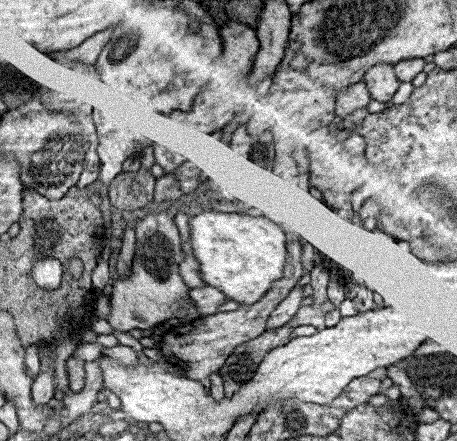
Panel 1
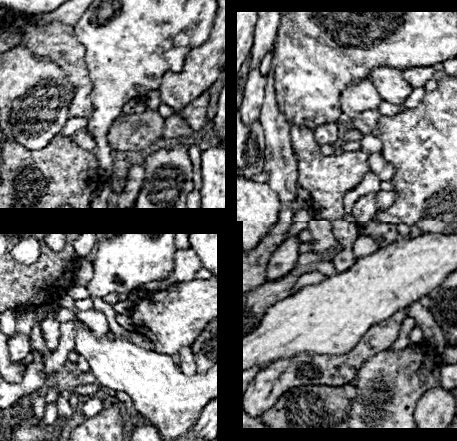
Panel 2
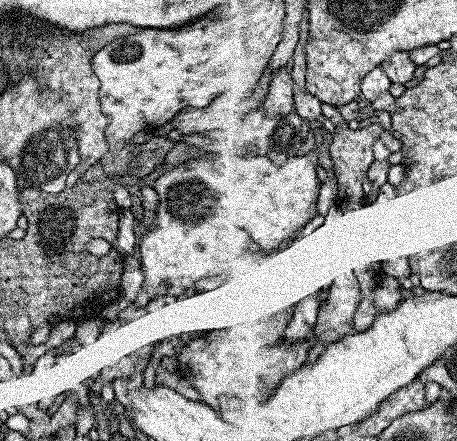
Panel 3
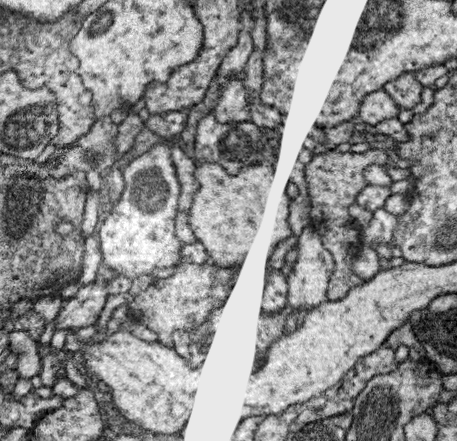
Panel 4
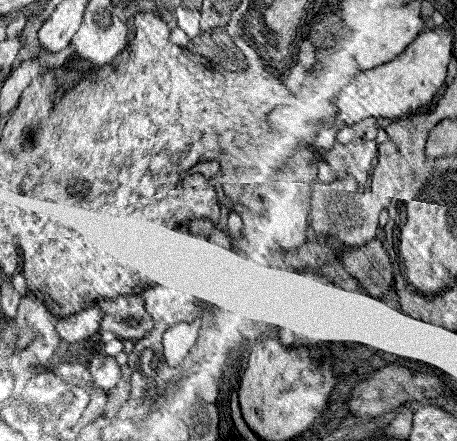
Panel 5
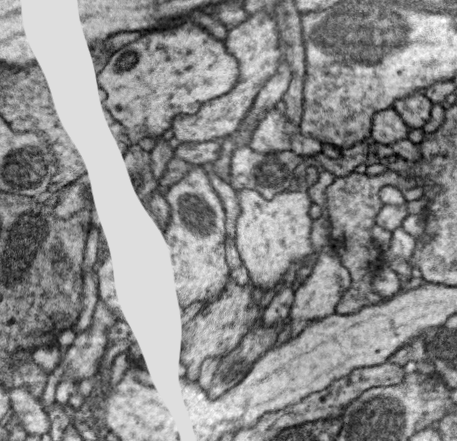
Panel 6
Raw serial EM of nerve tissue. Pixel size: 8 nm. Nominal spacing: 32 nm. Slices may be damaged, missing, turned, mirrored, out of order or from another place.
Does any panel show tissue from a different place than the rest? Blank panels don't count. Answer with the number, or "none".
5

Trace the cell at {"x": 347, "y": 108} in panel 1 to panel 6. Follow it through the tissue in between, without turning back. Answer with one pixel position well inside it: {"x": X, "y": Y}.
{"x": 389, "y": 128}

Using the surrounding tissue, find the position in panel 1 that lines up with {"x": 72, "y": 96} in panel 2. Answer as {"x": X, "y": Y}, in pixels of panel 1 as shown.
{"x": 83, "y": 152}

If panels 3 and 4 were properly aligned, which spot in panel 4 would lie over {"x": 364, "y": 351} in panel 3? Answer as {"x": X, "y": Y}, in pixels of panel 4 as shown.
{"x": 338, "y": 315}

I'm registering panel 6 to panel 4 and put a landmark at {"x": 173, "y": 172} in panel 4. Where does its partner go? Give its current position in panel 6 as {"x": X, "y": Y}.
{"x": 215, "y": 197}

